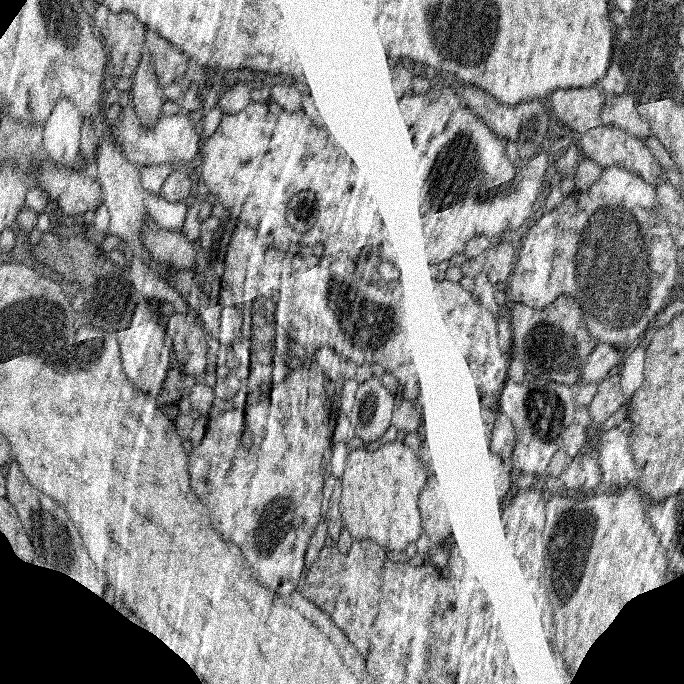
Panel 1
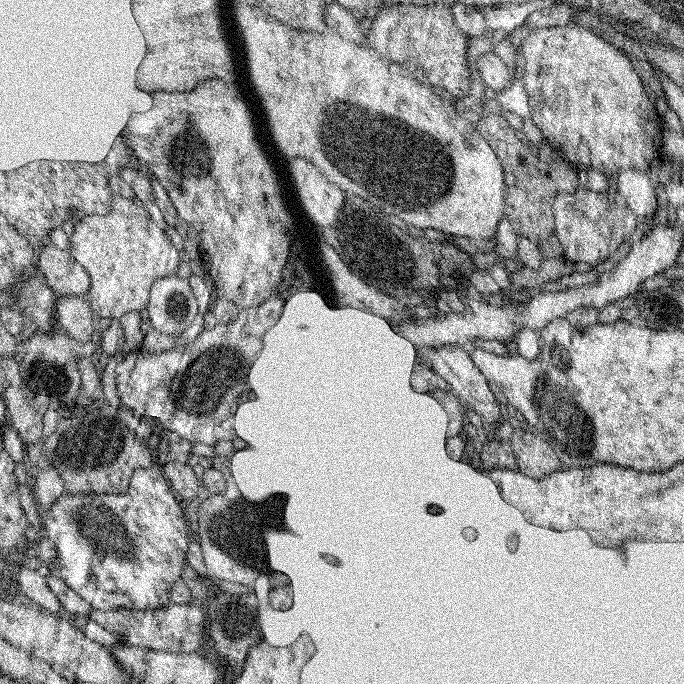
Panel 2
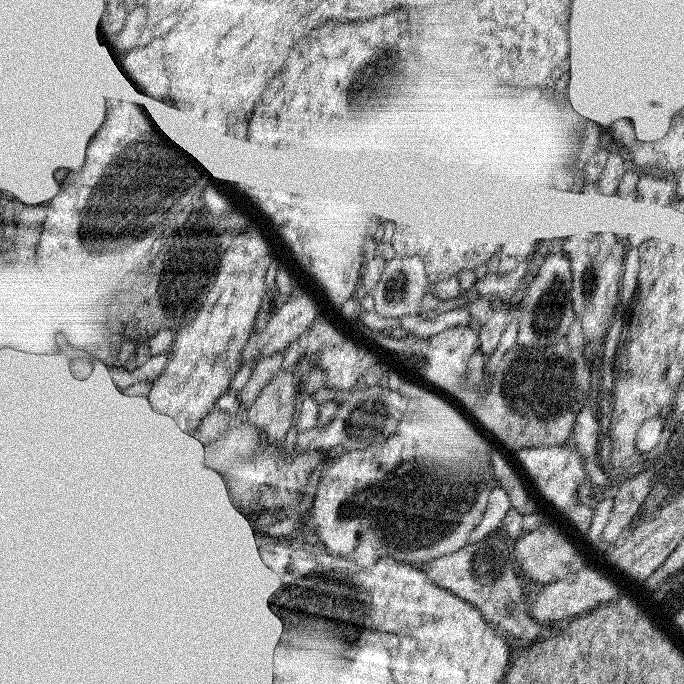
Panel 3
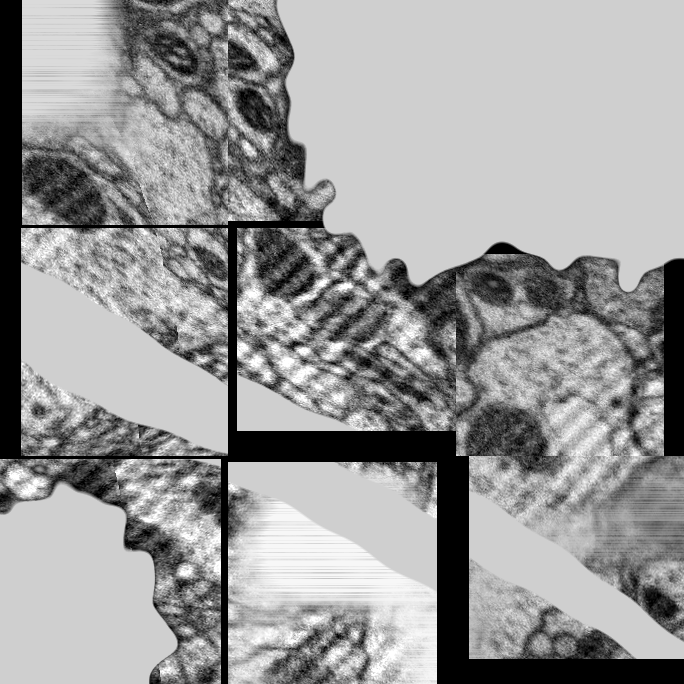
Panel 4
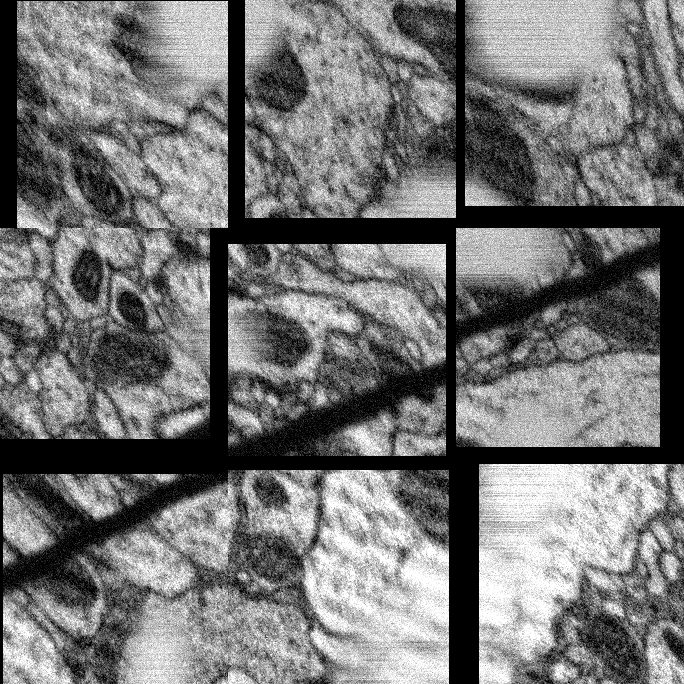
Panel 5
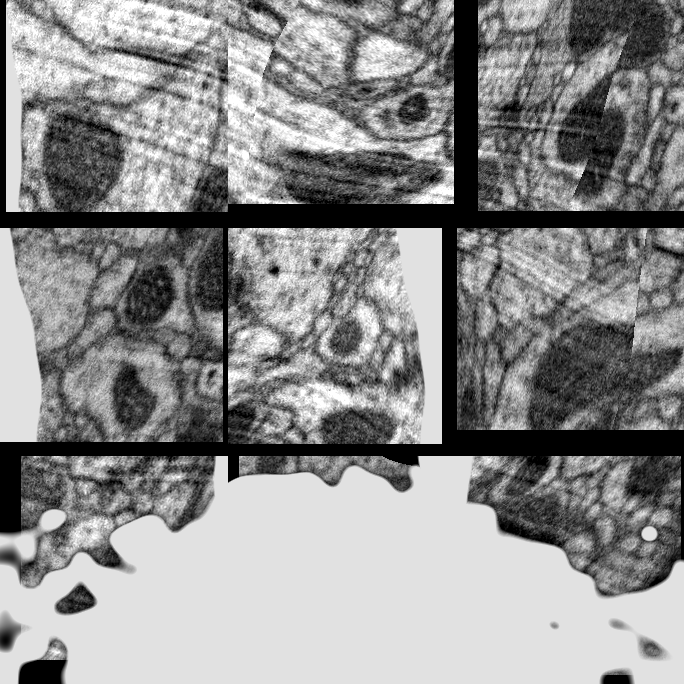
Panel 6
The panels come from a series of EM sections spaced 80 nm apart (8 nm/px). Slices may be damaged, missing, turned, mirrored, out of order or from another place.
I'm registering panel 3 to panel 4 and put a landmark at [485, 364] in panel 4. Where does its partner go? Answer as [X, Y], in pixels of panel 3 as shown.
[402, 576]

